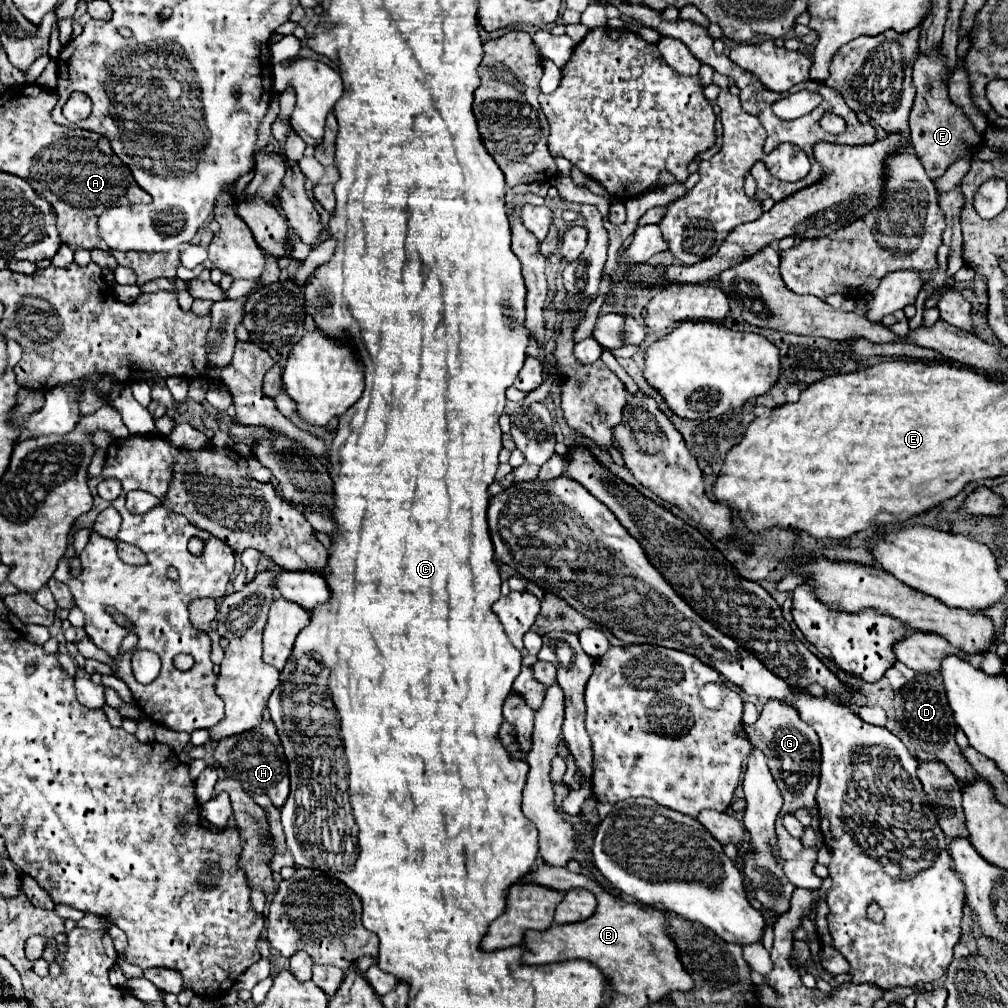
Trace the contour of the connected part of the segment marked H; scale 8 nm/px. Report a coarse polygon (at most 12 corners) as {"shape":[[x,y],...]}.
{"shape":[[268,710],[254,736],[224,738],[214,762],[282,808],[288,762]]}

